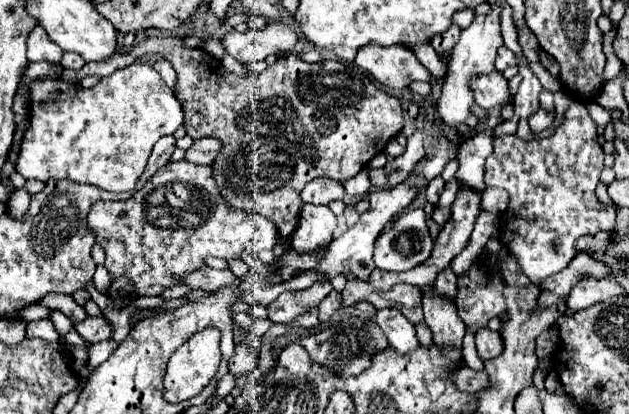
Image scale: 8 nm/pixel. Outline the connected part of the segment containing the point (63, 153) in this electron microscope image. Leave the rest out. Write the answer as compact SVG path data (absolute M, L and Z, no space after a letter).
M133 62L131 66L115 70L111 76L101 78L93 88L79 88L61 78L35 80L29 86L29 128L21 142L17 172L23 178L41 182L65 178L75 182L89 182L111 192L127 192L133 190L135 182L143 174L153 144L161 136L173 134L181 124L181 102L167 88L153 66L143 62Z

